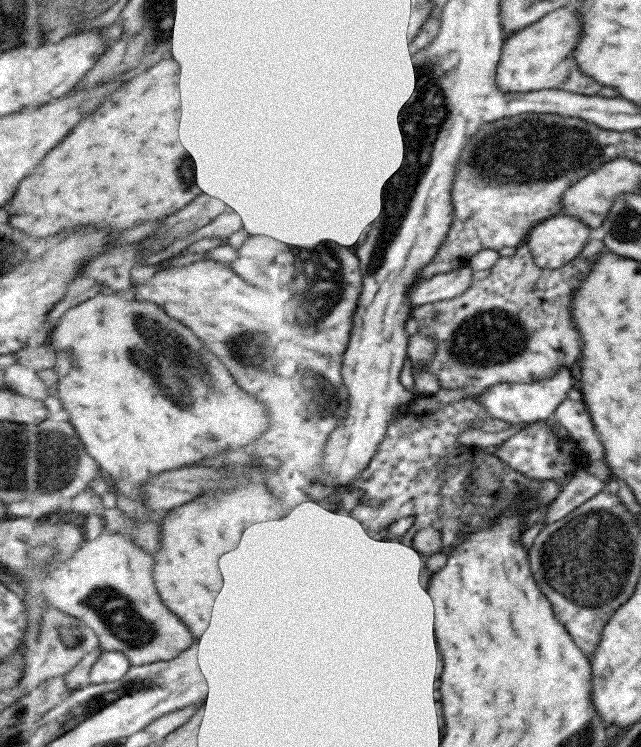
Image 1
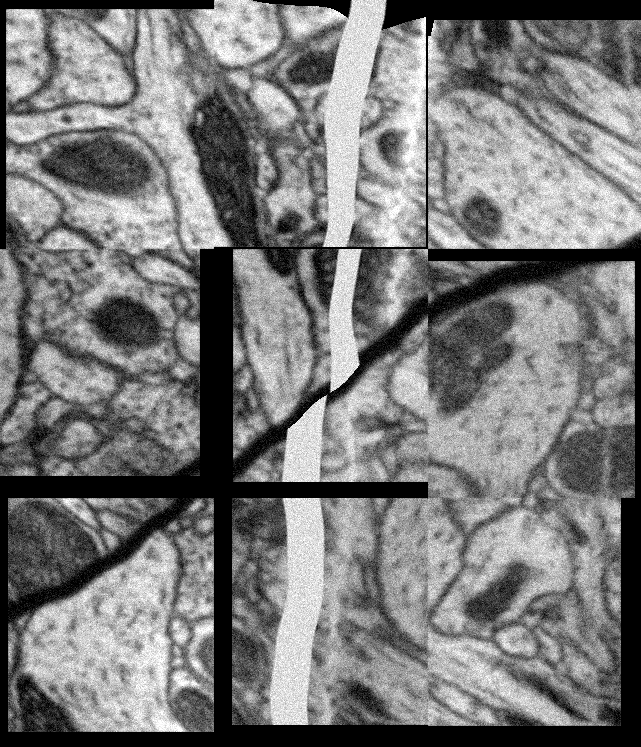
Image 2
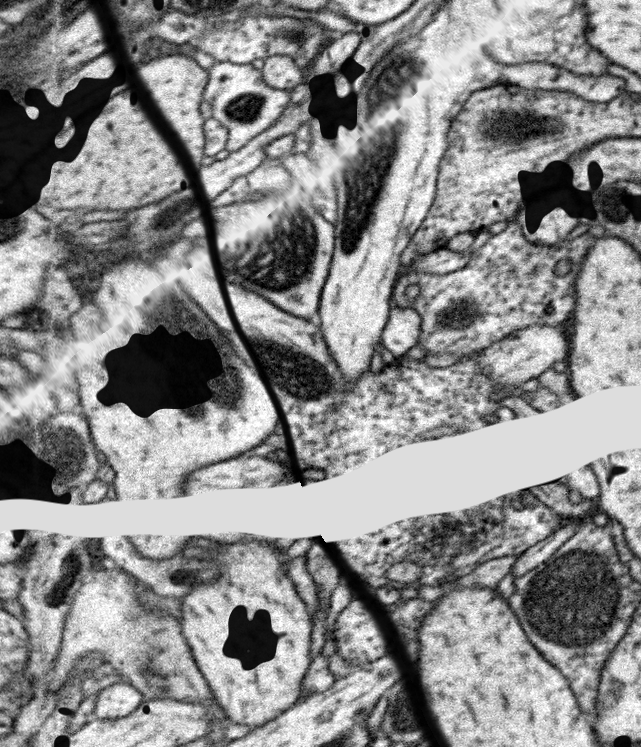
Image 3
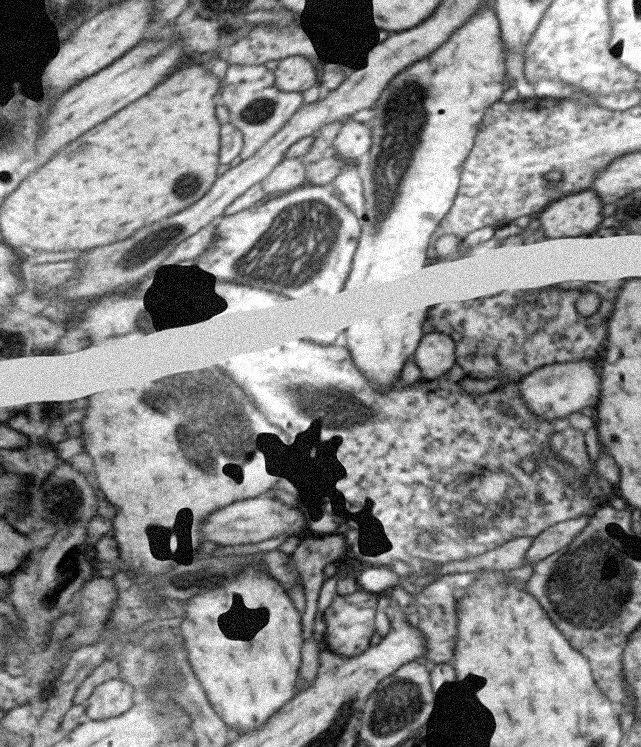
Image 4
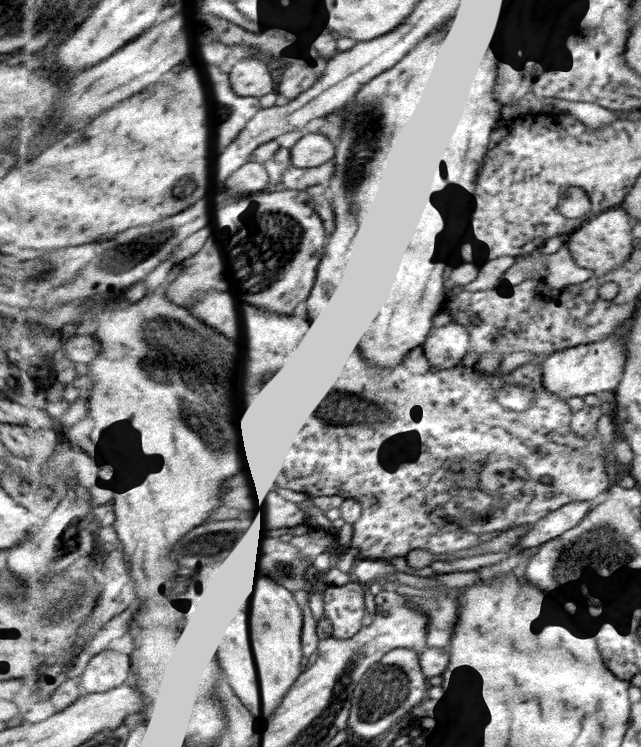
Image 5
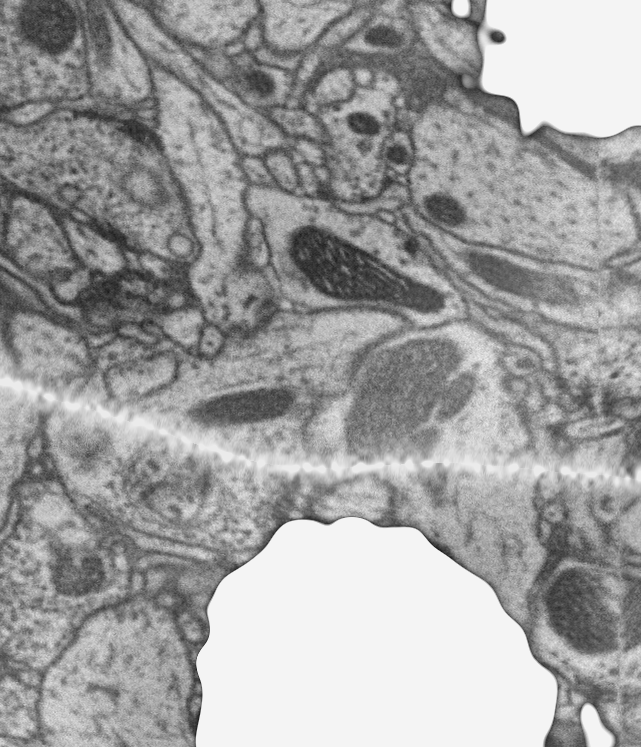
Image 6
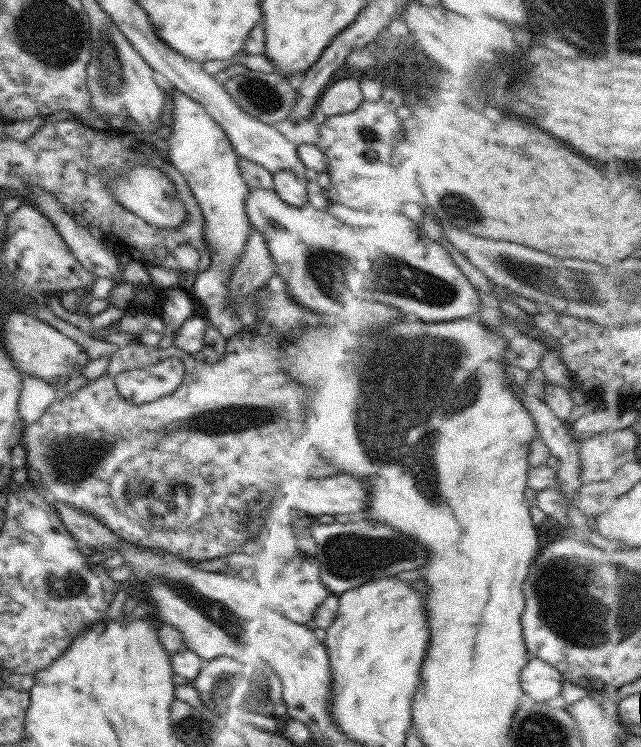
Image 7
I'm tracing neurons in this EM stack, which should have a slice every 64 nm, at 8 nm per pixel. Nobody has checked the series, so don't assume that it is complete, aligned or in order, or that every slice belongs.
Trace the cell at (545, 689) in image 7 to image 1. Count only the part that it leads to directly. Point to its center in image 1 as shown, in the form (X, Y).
(110, 667)

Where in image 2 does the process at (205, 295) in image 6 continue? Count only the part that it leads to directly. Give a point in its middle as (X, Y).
(193, 124)

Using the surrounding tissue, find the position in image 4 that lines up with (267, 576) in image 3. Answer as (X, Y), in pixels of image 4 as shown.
(258, 573)

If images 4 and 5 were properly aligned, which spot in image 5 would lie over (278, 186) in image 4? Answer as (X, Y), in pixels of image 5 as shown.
(237, 192)

